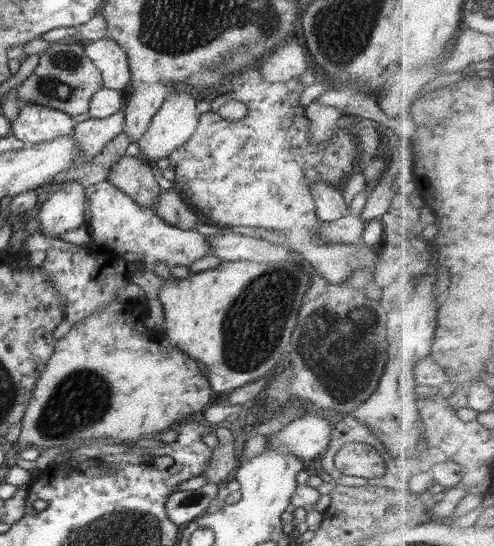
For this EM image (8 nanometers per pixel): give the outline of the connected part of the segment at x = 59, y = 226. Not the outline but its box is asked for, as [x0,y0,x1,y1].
[34,180,86,236]

